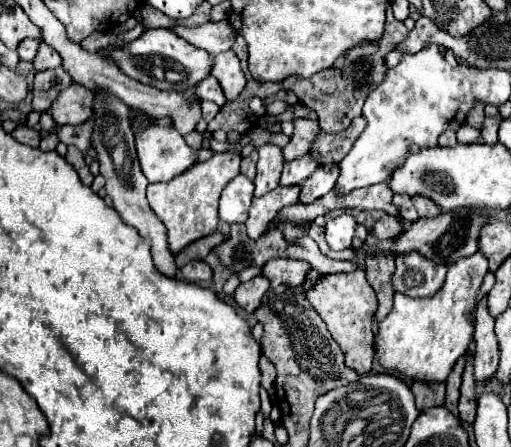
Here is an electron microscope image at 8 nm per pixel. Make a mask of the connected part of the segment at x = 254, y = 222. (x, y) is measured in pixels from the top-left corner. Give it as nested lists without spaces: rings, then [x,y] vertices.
[[[276,187],[264,197],[252,199],[250,213],[244,223],[248,237],[258,239],[268,229],[268,223],[278,215],[280,209],[294,205],[298,201],[298,195],[300,195],[300,187]]]

